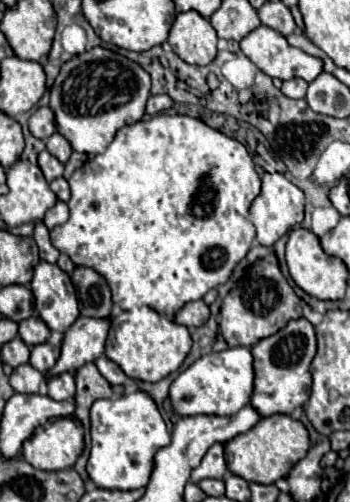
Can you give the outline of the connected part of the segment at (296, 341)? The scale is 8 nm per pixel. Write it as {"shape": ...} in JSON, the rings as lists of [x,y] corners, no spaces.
{"shape":[[[294,320],[288,322],[278,334],[264,338],[262,342],[252,346],[254,354],[254,394],[250,398],[250,404],[262,414],[290,414],[296,406],[304,406],[310,396],[310,362],[316,354],[316,336],[314,326],[306,320]]]}

